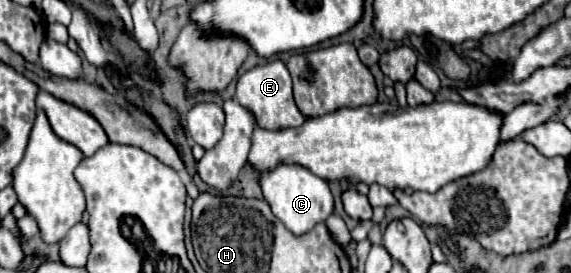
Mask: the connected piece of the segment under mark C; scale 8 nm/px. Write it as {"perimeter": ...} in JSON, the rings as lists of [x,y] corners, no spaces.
{"perimeter":[[[279,164],[275,170],[261,174],[259,178],[263,196],[269,202],[273,214],[291,230],[295,236],[303,236],[315,228],[315,224],[325,222],[333,212],[333,196],[329,182],[315,176],[311,170],[297,164]]]}

